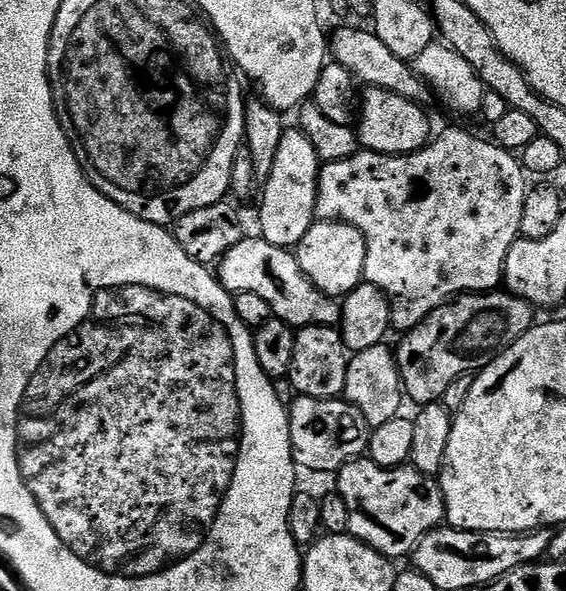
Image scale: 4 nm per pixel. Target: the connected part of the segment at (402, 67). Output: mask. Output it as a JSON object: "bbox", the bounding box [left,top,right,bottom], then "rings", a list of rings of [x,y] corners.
{"bbox":[329,27,433,105],"rings":[[[339,27],[335,31],[335,36],[332,34],[329,39],[329,55],[332,60],[341,65],[345,65],[345,69],[349,69],[349,73],[358,81],[364,88],[380,87],[389,93],[397,93],[397,97],[405,97],[411,103],[427,105],[430,99],[433,99],[433,92],[427,86],[425,81],[421,81],[417,77],[414,66],[408,60],[395,56],[390,49],[385,46],[376,36],[374,30],[358,31],[355,27]]]}

